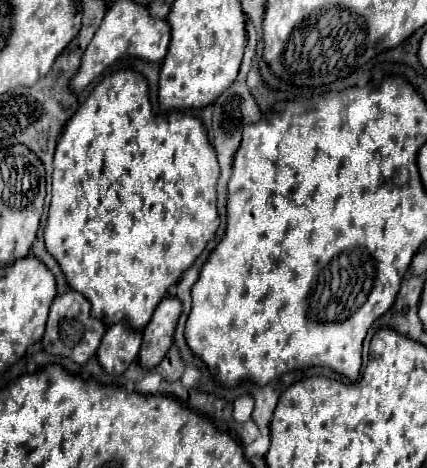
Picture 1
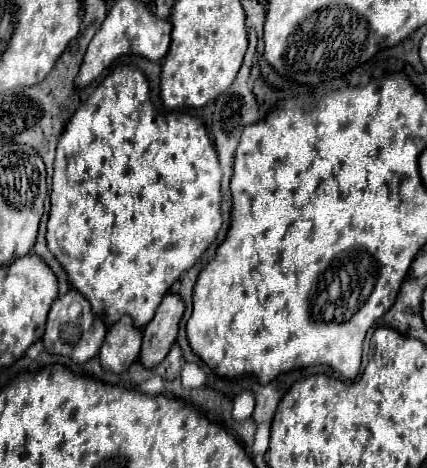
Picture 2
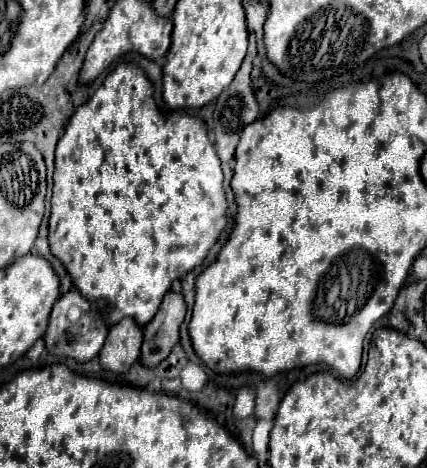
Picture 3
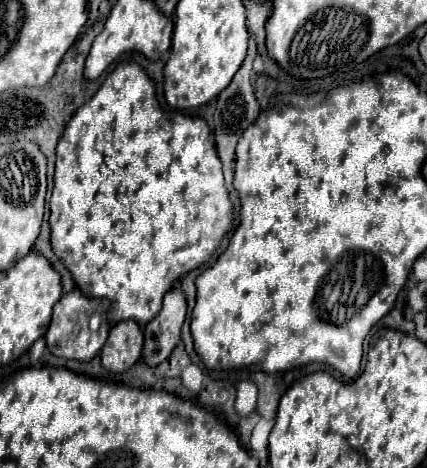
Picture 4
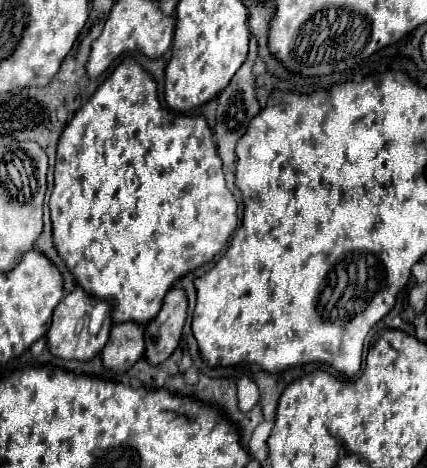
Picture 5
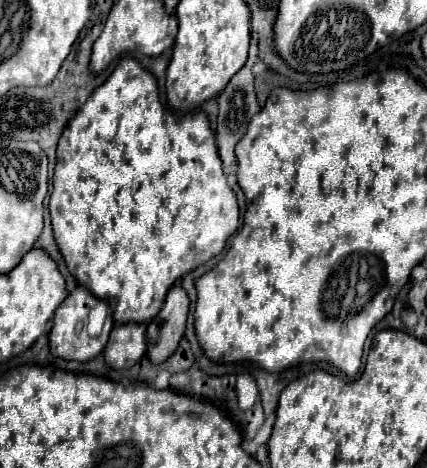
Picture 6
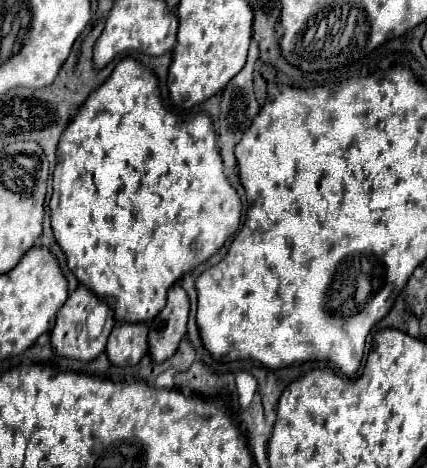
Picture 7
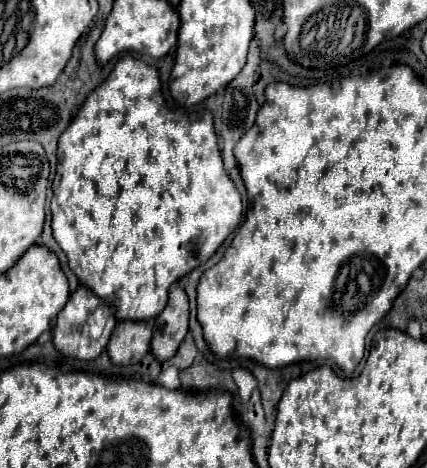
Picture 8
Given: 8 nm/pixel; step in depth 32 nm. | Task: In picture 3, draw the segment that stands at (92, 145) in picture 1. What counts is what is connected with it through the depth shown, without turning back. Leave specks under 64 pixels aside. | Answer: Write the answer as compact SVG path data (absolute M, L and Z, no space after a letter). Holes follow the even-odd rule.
M120 64L106 76L102 86L90 96L90 100L74 112L72 120L66 126L64 136L60 138L60 144L56 146L56 170L54 170L54 188L52 188L52 200L50 200L52 214L48 220L48 244L50 244L52 254L68 270L74 286L82 292L82 296L86 296L90 302L106 300L106 308L110 316L104 316L104 320L108 326L116 324L124 316L134 318L138 326L148 324L148 320L152 320L152 316L156 314L156 308L160 308L160 300L170 290L172 282L178 280L182 274L190 272L194 266L202 264L208 250L218 240L220 232L224 230L228 222L226 196L222 190L222 168L220 168L220 160L216 156L214 144L208 138L206 124L196 116L170 116L164 120L164 130L160 130L160 126L156 126L158 116L160 112L152 98L152 84L146 78L146 74L134 64Z

